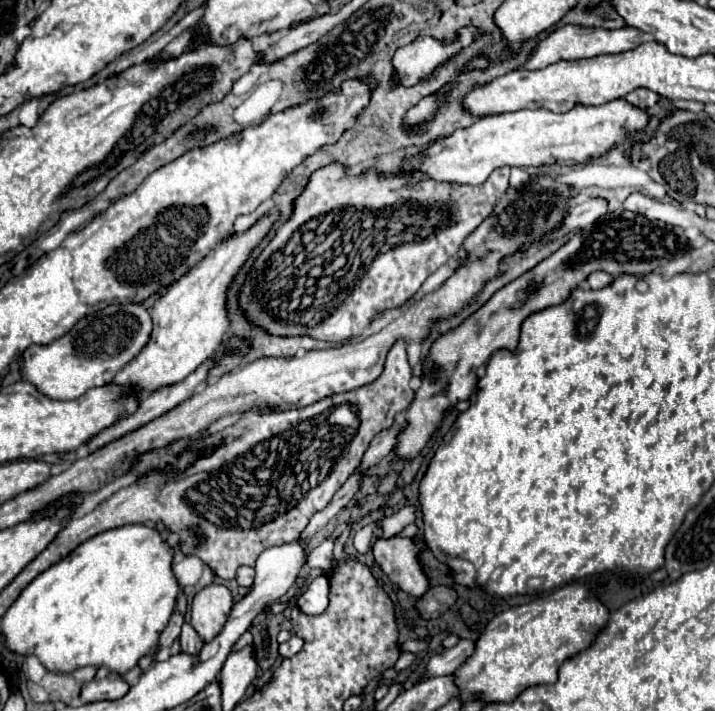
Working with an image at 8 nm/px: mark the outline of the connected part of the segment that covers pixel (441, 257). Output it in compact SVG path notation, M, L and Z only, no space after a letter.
M342 165L322 167L322 169L318 169L310 175L304 191L294 199L292 217L284 225L280 225L280 229L276 231L276 235L272 237L268 247L254 261L252 273L248 273L240 293L238 293L240 311L248 317L250 323L256 323L256 327L262 327L266 333L272 333L272 335L278 335L278 337L308 335L308 337L316 337L320 341L330 341L330 343L342 343L350 337L360 337L366 331L366 327L372 325L372 321L378 313L388 313L388 311L400 307L406 299L410 299L422 287L422 283L426 281L426 277L430 273L434 273L444 263L448 263L448 259L460 249L462 241L492 213L496 201L506 193L508 177L510 177L510 167L500 167L488 177L488 181L484 185L470 187L470 185L438 183L438 181L418 177L418 175L410 175L410 177L398 175L398 177L378 179L376 173L362 173L362 175L356 175L356 177L348 177Z

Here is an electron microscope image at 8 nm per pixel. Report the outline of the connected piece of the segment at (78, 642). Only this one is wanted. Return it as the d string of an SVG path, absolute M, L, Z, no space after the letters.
M140 523L110 529L84 541L60 563L40 573L6 611L2 631L6 633L8 649L22 655L38 655L48 671L72 673L76 667L88 665L108 667L116 675L130 671L140 657L158 645L160 633L176 609L176 597L182 587L172 571L172 561L174 549L166 537L156 527Z

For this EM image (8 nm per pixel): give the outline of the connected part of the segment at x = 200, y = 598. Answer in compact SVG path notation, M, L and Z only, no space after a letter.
M212 583L204 587L192 601L190 625L196 629L204 643L212 641L220 629L224 629L224 621L232 611L232 595L224 585Z

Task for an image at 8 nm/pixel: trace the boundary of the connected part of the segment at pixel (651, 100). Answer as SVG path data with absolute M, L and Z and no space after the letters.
M634 89L634 91L630 91L624 99L626 99L630 105L634 105L634 107L646 109L646 107L654 107L654 105L658 103L660 95L654 93L654 91L650 91L650 89Z

